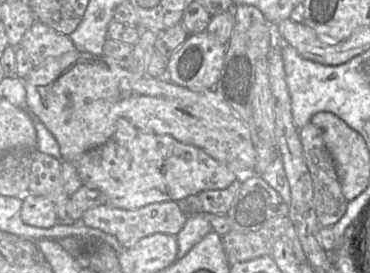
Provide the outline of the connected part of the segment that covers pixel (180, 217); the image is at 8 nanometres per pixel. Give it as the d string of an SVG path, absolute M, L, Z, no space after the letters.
M167 201L149 204L134 210L119 209L104 204L87 210L76 222L113 236L118 244L125 249L153 234L161 233L176 236L184 227L187 218L188 215L179 203Z

